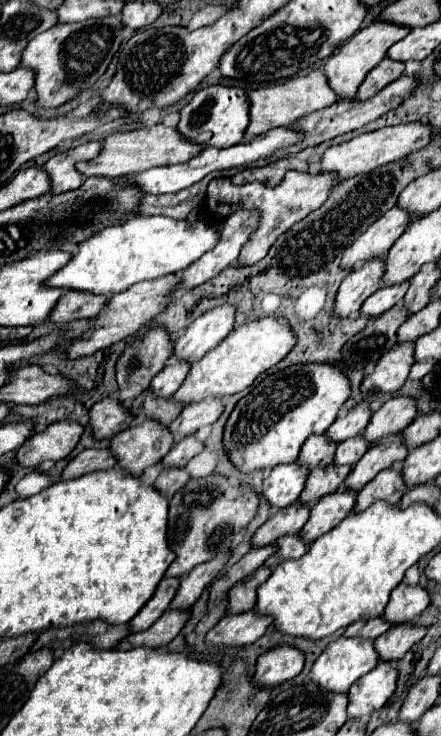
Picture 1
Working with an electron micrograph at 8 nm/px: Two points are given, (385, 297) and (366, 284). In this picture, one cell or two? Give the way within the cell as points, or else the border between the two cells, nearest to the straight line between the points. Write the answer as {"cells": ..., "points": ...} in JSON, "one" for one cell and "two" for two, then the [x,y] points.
{"cells":"two","points":[[359,314],[364,302],[380,288],[383,288],[383,286]]}

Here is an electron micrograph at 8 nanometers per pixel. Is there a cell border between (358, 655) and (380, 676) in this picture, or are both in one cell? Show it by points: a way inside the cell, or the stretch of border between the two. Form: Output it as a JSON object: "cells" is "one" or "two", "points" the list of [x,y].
{"cells":"two","points":[[348,693],[352,684],[355,684],[356,680],[371,672],[381,659]]}

